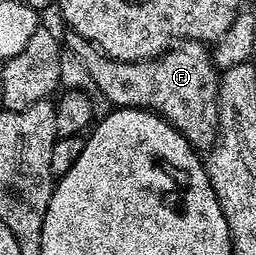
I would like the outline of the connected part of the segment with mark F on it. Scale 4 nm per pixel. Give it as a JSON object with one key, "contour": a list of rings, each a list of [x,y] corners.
{"contour":[[[67,30],[65,34],[65,50],[76,56],[80,65],[84,65],[93,90],[98,90],[110,102],[110,105],[115,108],[139,107],[142,111],[151,111],[164,117],[199,153],[209,152],[210,148],[218,142],[218,80],[220,71],[214,65],[214,56],[208,50],[207,44],[182,41],[167,51],[165,55],[158,56],[157,59],[145,59],[142,63],[125,63],[108,58],[100,48],[94,47],[75,31]]]}

